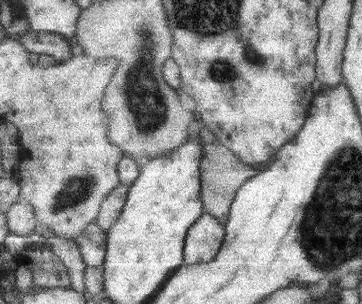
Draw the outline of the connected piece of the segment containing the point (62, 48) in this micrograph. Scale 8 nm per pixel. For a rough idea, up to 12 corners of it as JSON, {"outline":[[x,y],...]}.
{"outline":[[29,29],[17,37],[30,52],[57,63],[74,57],[68,38]]}

